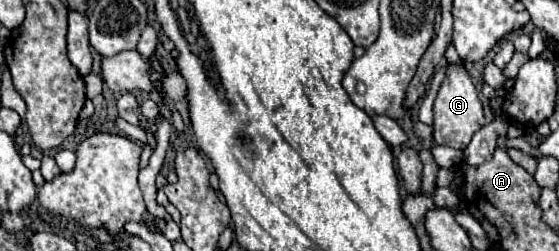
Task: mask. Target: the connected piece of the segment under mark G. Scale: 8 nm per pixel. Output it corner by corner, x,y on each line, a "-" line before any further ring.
447,65
447,77
439,87
435,99
435,121
433,121
433,139
437,145
447,145
453,149
465,149
473,137
473,131
479,131
485,125
483,103
475,85
471,83
469,73
463,65

